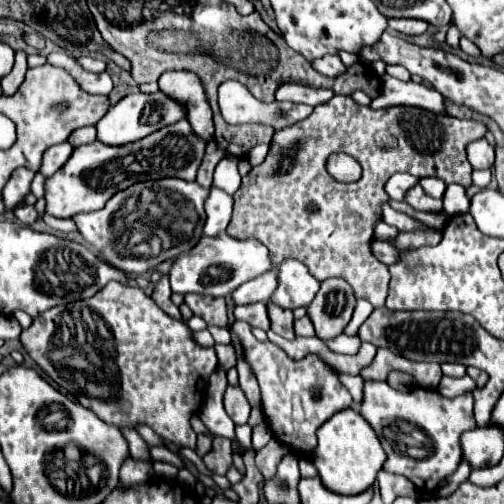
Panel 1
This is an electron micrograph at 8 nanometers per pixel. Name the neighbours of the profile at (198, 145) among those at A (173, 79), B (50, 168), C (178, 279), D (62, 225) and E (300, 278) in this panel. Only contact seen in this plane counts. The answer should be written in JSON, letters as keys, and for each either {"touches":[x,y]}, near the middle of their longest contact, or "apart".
{"A":{"touches":[195,131]},"B":{"touches":[62,166]},"C":"apart","D":{"touches":[56,216]},"E":"apart"}

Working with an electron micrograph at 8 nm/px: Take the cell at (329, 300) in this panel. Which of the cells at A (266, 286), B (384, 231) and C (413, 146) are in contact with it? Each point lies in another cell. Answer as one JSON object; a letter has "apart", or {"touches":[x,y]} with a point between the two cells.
{"A":"apart","B":"apart","C":{"touches":[347,282]}}

